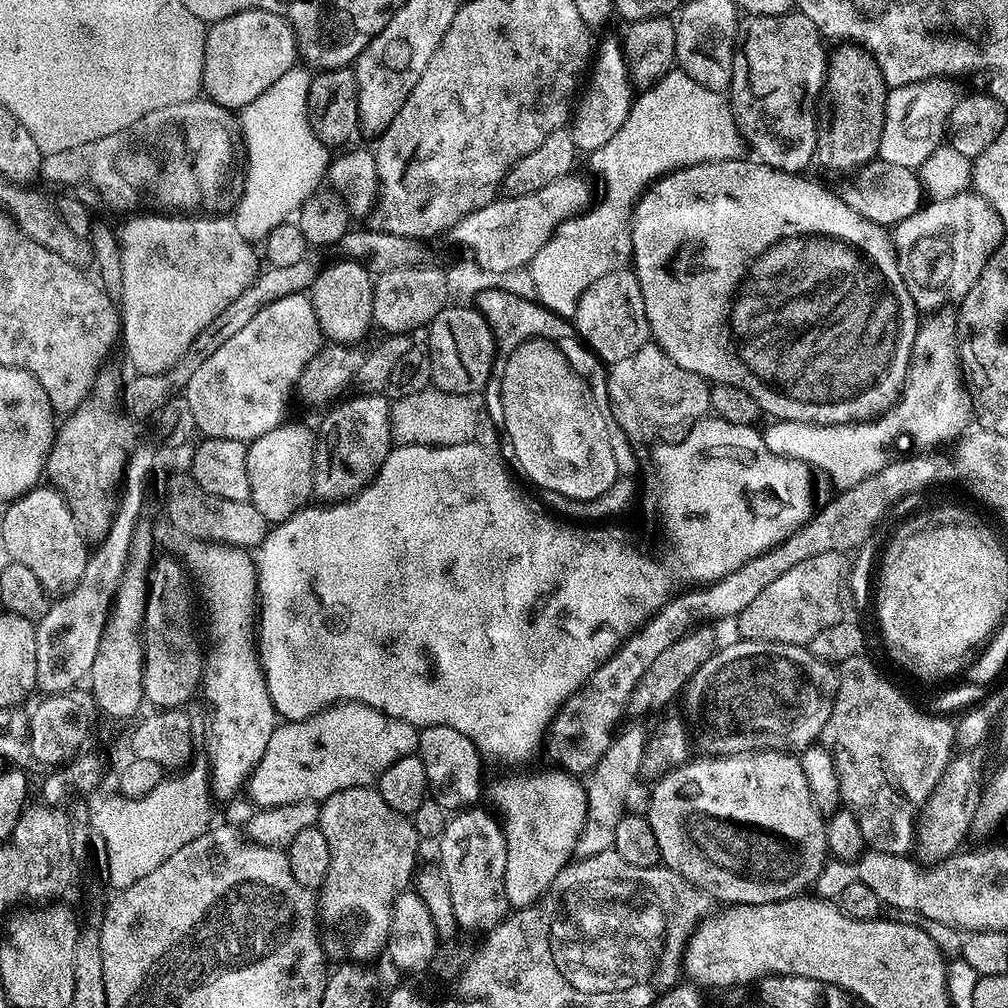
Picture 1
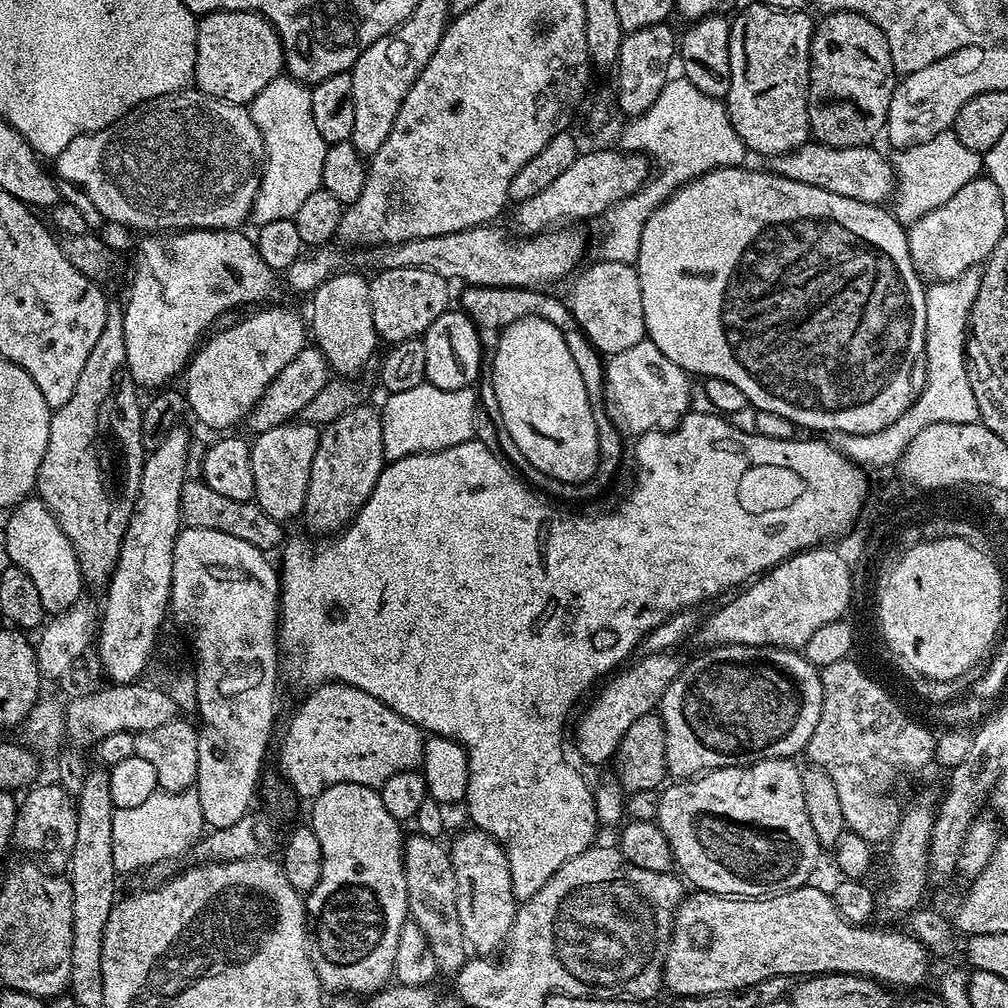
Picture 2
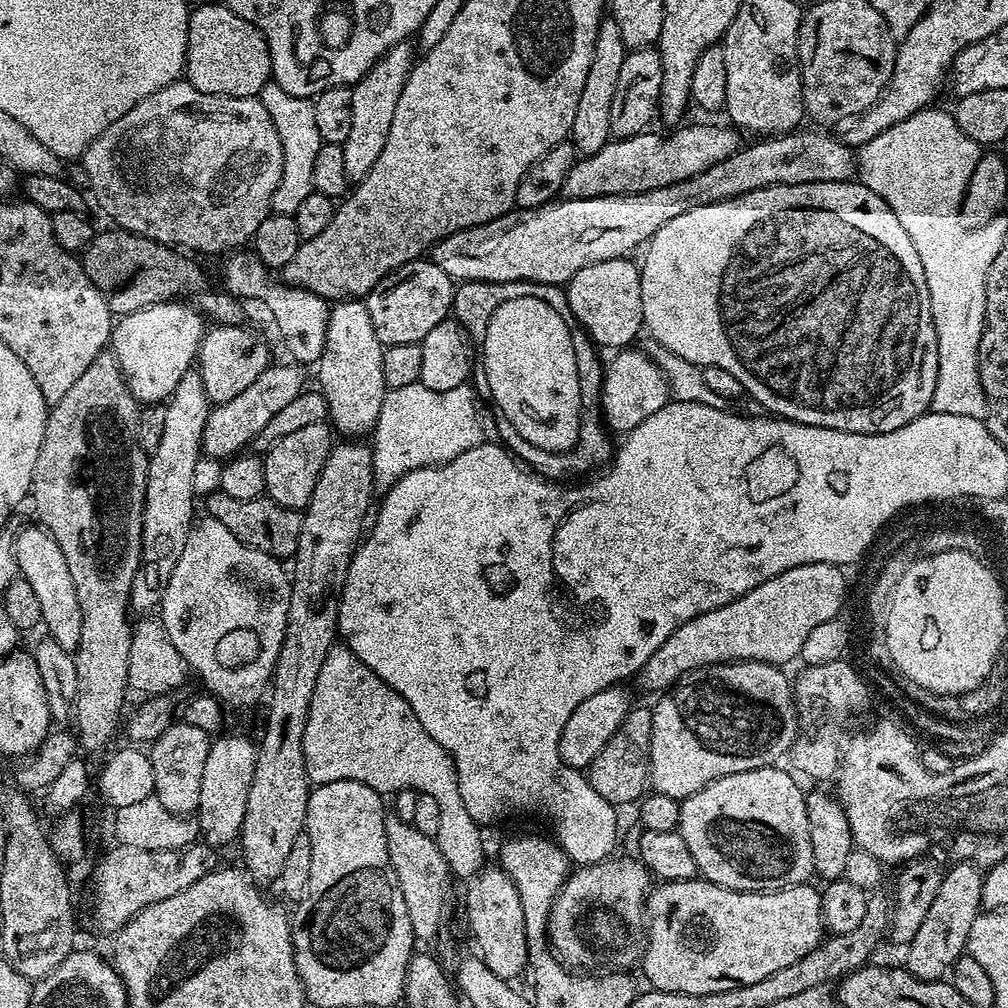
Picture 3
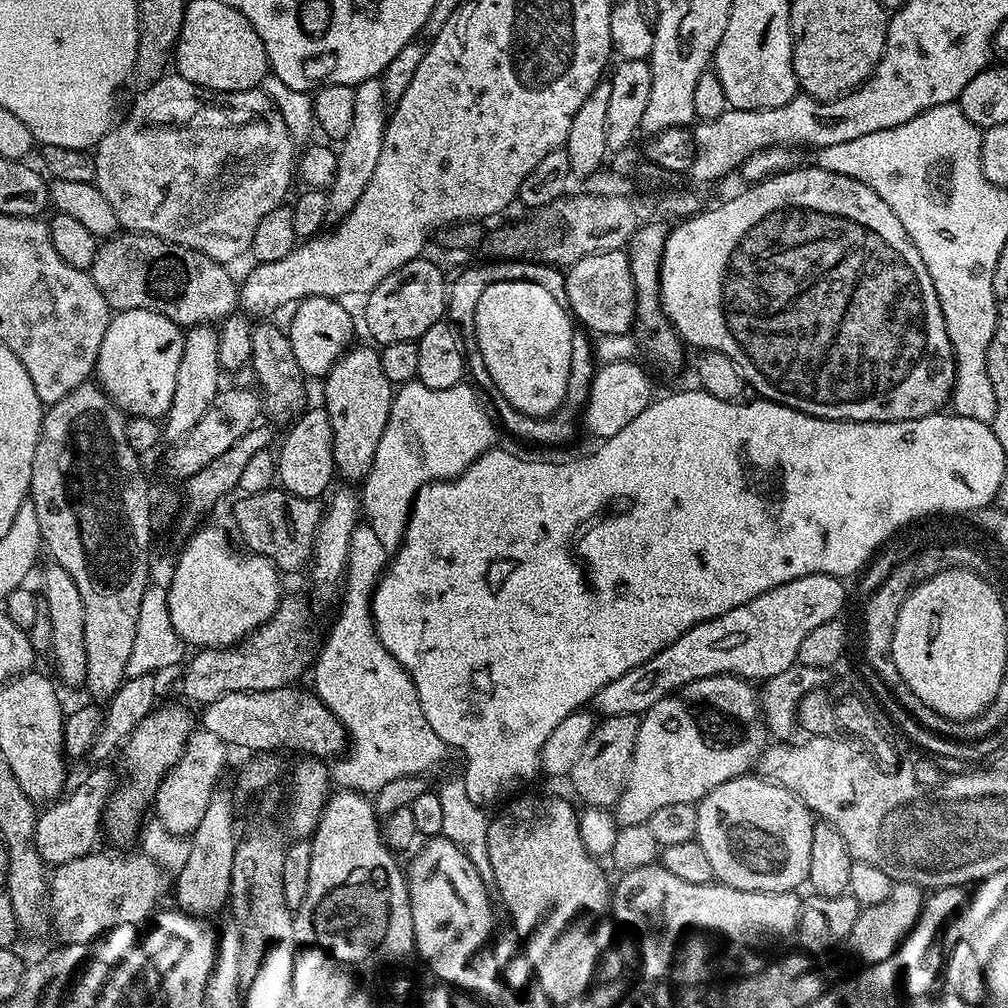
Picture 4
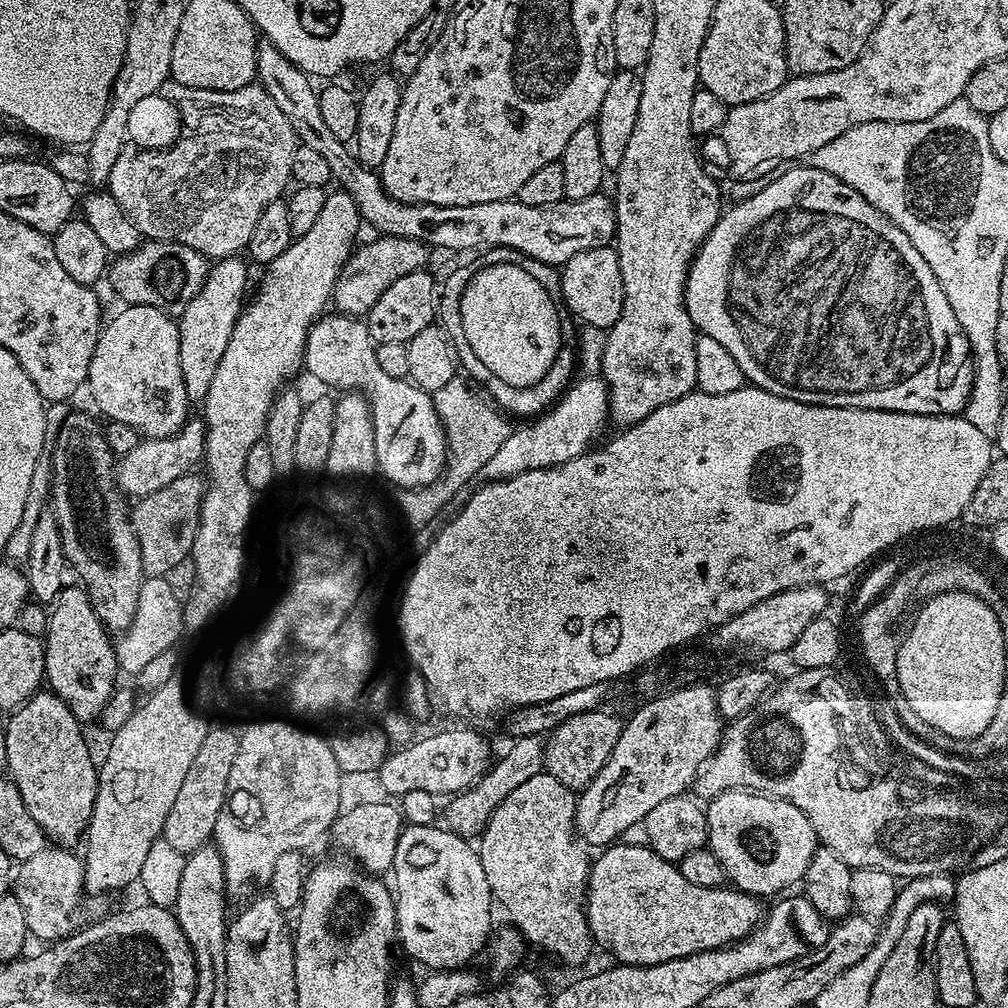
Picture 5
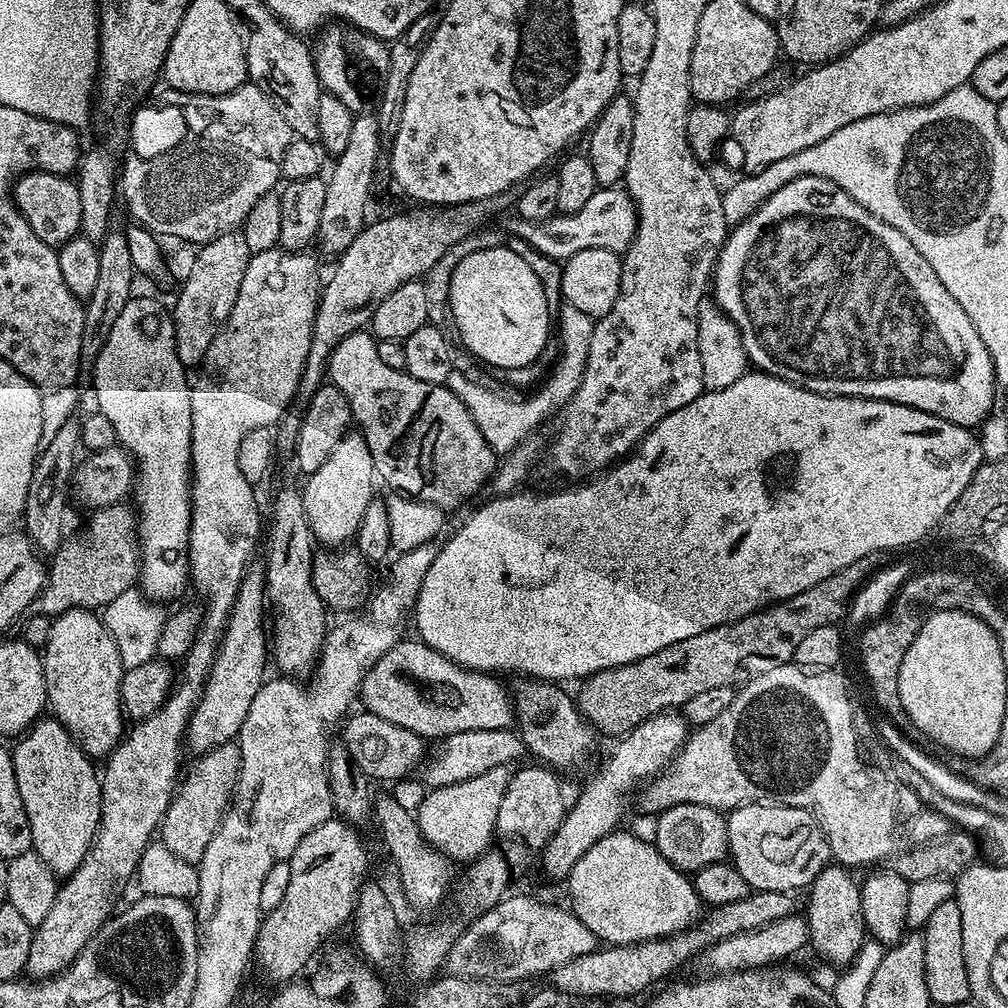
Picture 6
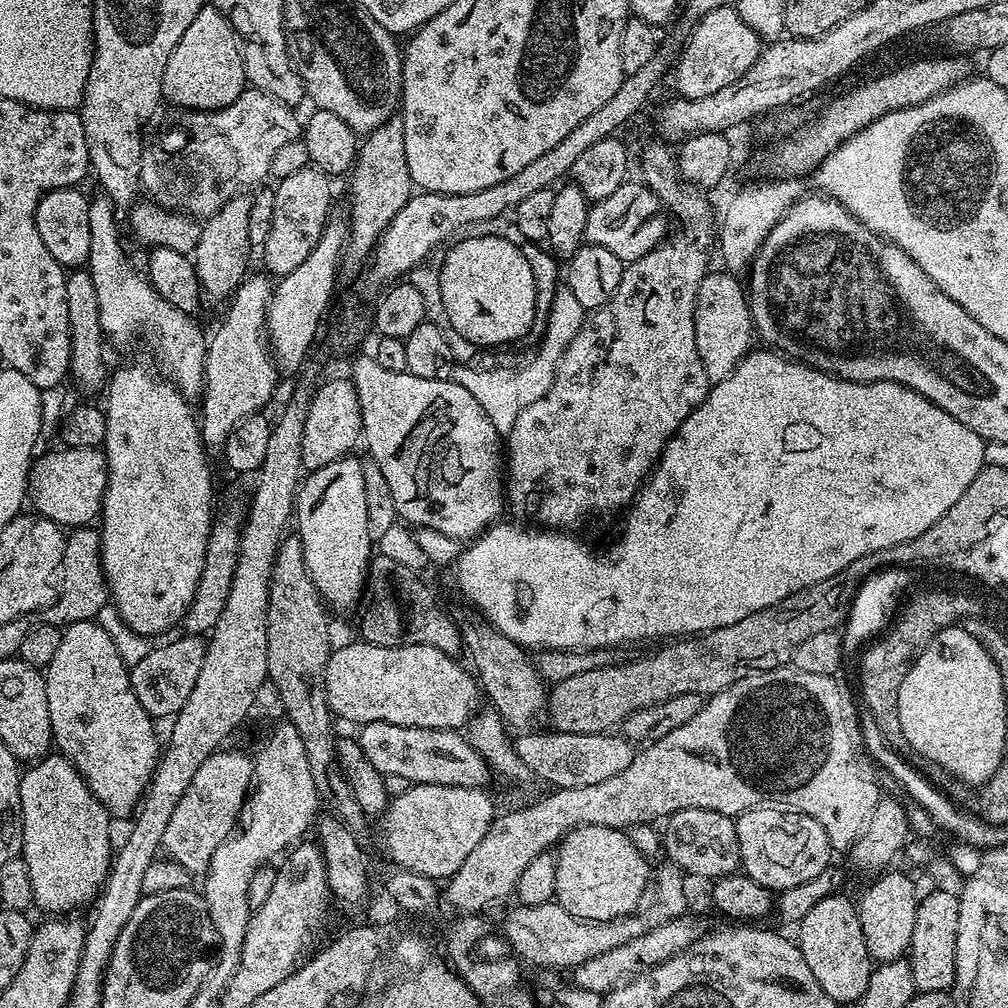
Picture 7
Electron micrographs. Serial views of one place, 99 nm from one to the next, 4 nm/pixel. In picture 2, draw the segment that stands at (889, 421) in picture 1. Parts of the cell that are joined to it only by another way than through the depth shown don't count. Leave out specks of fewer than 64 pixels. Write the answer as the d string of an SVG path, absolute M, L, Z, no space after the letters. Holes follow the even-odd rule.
M979 267L968 269L956 280L932 282L926 288L926 342L924 343L924 363L922 365L922 383L916 401L886 430L874 434L835 437L834 443L853 464L872 470L876 466L899 461L905 453L908 443L926 426L938 422L955 424L975 424L979 421L980 411L974 398L970 365L966 359L966 333L969 331L968 314L980 285Z

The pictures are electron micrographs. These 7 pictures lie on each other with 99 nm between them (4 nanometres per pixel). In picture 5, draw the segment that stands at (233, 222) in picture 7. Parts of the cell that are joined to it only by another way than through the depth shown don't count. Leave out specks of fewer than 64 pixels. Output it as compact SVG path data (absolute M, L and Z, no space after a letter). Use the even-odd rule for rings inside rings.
M239 255L217 259L209 267L208 276L198 294L190 298L186 310L178 318L178 366L182 366L182 382L189 401L203 402L206 398L206 390L210 390L210 382L214 379L214 370L218 370L218 362L222 362L226 342L230 342L236 319L246 303L249 265L240 259Z

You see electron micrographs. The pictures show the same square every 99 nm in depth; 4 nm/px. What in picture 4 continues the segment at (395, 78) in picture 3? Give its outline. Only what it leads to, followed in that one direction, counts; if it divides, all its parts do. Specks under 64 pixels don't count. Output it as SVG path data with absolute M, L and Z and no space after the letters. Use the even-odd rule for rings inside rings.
M379 79L367 80L355 85L354 119L346 138L339 141L336 157L338 158L338 174L334 174L334 182L326 190L328 193L328 214L333 221L343 220L350 210L362 198L362 190L366 190L366 182L370 182L374 170L378 166L378 154L382 154L384 126L386 123L386 101Z

